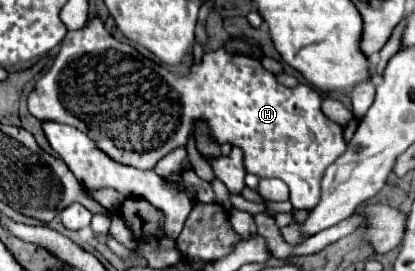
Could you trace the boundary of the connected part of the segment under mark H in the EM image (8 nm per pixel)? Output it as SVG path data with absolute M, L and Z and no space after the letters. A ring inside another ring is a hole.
M92 17L86 27L82 27L80 31L68 31L66 33L66 39L62 41L62 47L60 47L60 53L56 55L52 67L38 79L34 91L30 93L28 97L28 111L38 117L38 119L52 119L52 121L66 121L66 123L72 123L76 129L88 133L88 137L96 143L96 147L104 153L108 153L108 157L114 157L116 163L122 163L122 165L130 165L130 167L136 167L136 169L154 169L154 165L166 157L170 151L178 149L178 147L186 147L188 143L188 137L194 133L196 129L196 123L198 121L206 121L210 127L216 127L216 143L230 143L230 145L236 145L244 151L244 167L246 167L246 173L252 173L252 175L258 175L258 177L276 177L276 179L282 179L288 189L290 189L290 195L292 195L292 205L294 209L302 209L302 211L308 211L316 205L316 201L320 199L320 181L322 181L322 175L324 175L324 169L328 165L332 165L346 149L346 139L344 139L344 127L336 125L334 121L330 121L322 109L322 97L308 85L296 85L296 87L284 87L276 81L274 73L266 71L262 67L262 63L250 55L240 55L240 53L228 53L224 49L216 49L216 51L208 51L202 55L202 61L200 63L192 63L192 69L188 75L178 75L178 73L170 73L164 65L160 63L152 63L152 61L146 61L136 49L132 49L130 45L124 45L120 41L116 41L106 29L104 29L104 23L98 19L98 17Z

